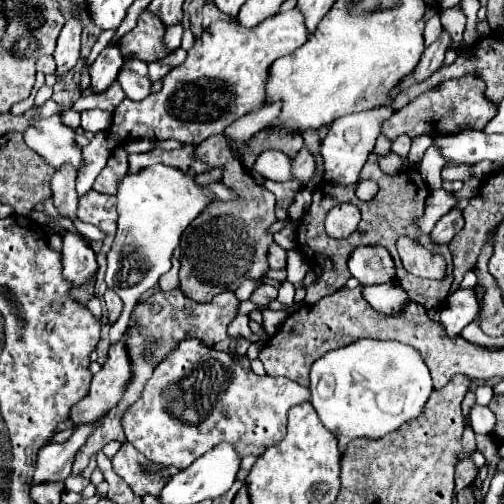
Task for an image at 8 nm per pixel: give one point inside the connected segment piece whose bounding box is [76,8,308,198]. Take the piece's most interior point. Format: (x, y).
(223, 78)

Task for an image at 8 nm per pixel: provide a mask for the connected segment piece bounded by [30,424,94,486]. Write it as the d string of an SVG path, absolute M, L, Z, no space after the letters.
M94 424L78 426L78 428L74 428L74 434L72 434L72 438L68 442L64 442L64 444L50 442L44 448L40 448L38 454L36 454L34 474L32 474L30 486L44 484L44 482L66 480L70 476L76 452L86 442L92 428L94 428Z

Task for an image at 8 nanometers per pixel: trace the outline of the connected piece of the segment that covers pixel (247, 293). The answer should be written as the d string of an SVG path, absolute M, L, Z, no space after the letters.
M246 280L246 282L242 282L240 288L236 290L238 300L240 300L240 302L242 302L242 300L248 300L248 298L252 296L252 292L254 292L258 286L260 286L260 280L254 280L254 282L252 282L252 280Z

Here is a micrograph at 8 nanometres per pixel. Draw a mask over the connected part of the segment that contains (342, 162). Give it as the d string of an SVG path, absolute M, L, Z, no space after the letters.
M380 106L380 108L368 110L368 112L346 114L344 118L338 118L336 122L332 122L332 126L328 130L328 136L322 142L322 158L324 158L324 170L326 170L324 178L328 182L334 182L334 184L356 184L357 197L362 201L369 201L375 197L378 192L377 183L373 180L360 179L360 170L362 170L368 154L374 150L374 144L376 144L376 138L380 134L382 122L390 114L392 114L390 106Z

